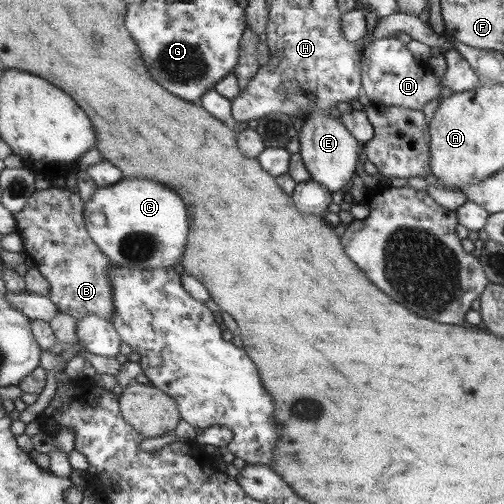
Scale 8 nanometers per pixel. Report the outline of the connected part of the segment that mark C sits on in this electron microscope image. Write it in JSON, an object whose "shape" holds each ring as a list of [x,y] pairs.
{"shape":[[[124,178],[122,182],[95,192],[85,205],[87,227],[92,238],[111,258],[111,264],[139,269],[173,267],[186,248],[188,216],[182,198],[152,180]]]}

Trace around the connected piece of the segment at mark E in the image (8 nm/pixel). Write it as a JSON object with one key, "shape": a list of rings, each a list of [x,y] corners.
{"shape":[[[310,113],[303,123],[304,126],[298,134],[301,142],[299,153],[306,170],[311,174],[312,181],[324,186],[331,194],[338,192],[354,176],[356,162],[361,154],[358,142],[352,133],[348,132],[348,128],[344,127],[343,122],[328,113]]]}

